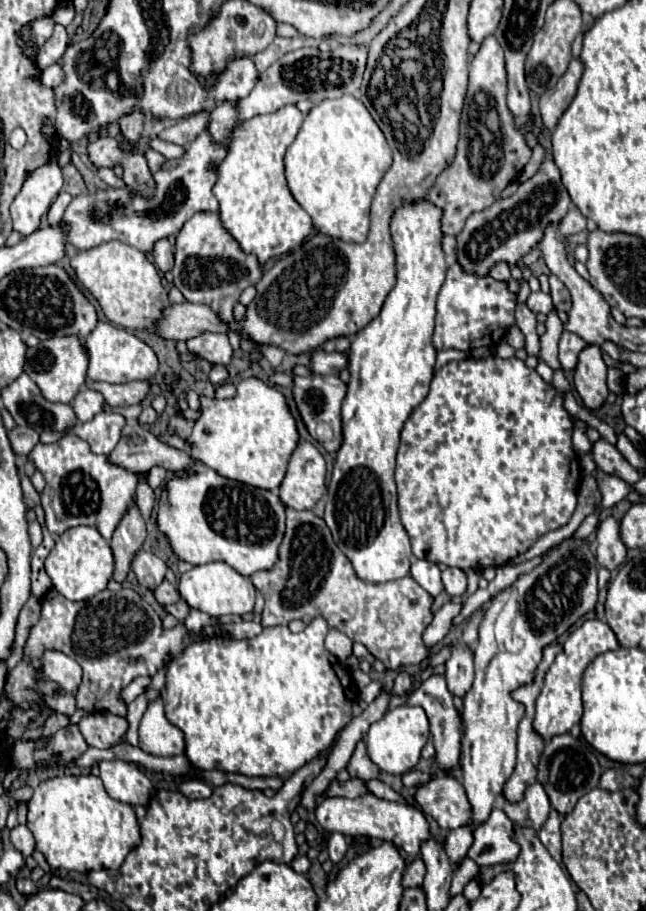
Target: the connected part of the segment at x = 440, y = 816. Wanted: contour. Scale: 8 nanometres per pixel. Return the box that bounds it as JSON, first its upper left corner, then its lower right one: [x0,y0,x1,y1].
[415,776,471,830]

